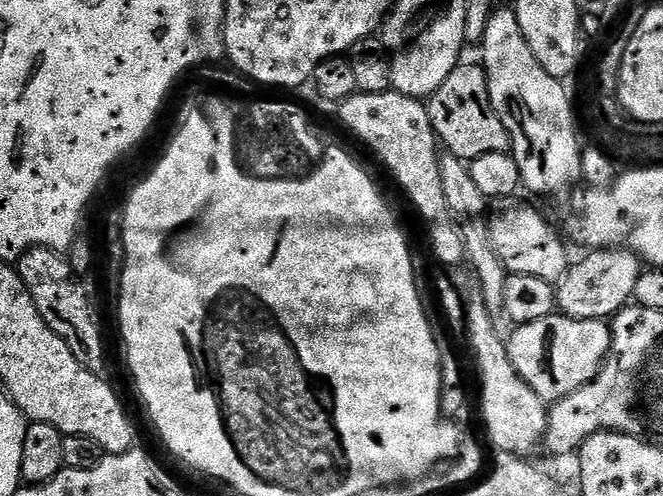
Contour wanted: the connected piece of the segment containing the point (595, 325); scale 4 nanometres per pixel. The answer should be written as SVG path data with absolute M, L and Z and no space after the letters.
M553 314L538 318L538 322L517 324L511 330L512 337L506 340L510 362L526 386L530 386L530 390L534 390L534 394L545 402L561 400L586 386L600 373L612 350L612 329L603 320L575 320L563 314Z

